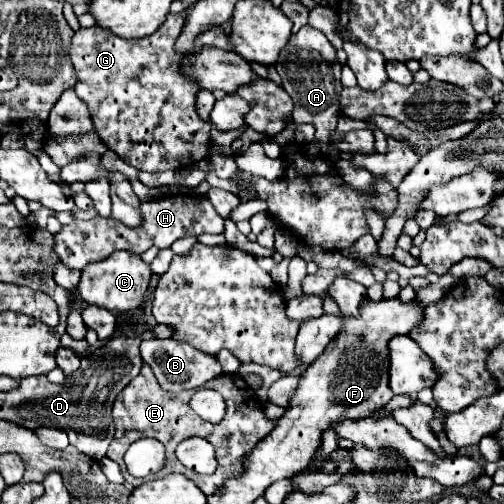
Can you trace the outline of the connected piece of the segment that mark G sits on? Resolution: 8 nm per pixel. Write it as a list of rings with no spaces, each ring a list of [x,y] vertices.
[[[168,14],[164,26],[160,26],[156,34],[140,40],[122,40],[102,28],[90,26],[80,28],[74,34],[70,46],[70,60],[78,72],[74,90],[78,98],[88,104],[96,132],[106,142],[106,146],[114,150],[124,162],[152,174],[188,168],[206,158],[210,148],[210,124],[200,120],[194,108],[198,86],[178,74],[178,62],[184,54],[174,50],[174,40],[178,38],[182,24],[182,14]]]

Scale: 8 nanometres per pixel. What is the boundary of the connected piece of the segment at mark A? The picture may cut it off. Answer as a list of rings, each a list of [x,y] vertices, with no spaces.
[[[302,26],[296,34],[292,34],[288,46],[284,48],[284,54],[280,54],[276,62],[276,72],[282,78],[282,86],[294,102],[294,112],[292,112],[294,122],[314,124],[318,142],[328,140],[328,134],[336,128],[340,116],[340,108],[338,108],[338,98],[342,90],[340,68],[342,64],[336,58],[334,46],[320,30],[312,26]]]

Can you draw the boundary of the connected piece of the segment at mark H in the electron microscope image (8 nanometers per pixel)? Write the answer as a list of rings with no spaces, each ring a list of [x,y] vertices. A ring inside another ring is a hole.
[[[170,194],[170,196],[158,196],[154,200],[142,202],[142,224],[136,228],[128,228],[122,222],[116,222],[114,218],[92,218],[92,220],[76,220],[74,230],[66,234],[54,236],[54,250],[60,256],[60,260],[68,268],[82,270],[88,262],[98,262],[108,258],[116,250],[130,250],[134,254],[142,254],[148,248],[170,248],[174,240],[182,236],[200,236],[204,232],[208,234],[222,234],[224,232],[224,220],[220,214],[216,214],[214,206],[204,196],[182,196],[182,194]]]

